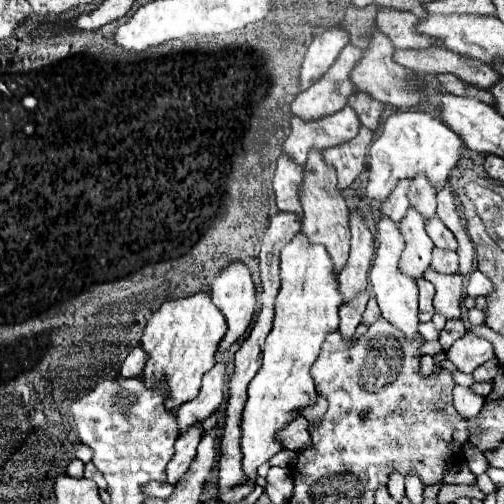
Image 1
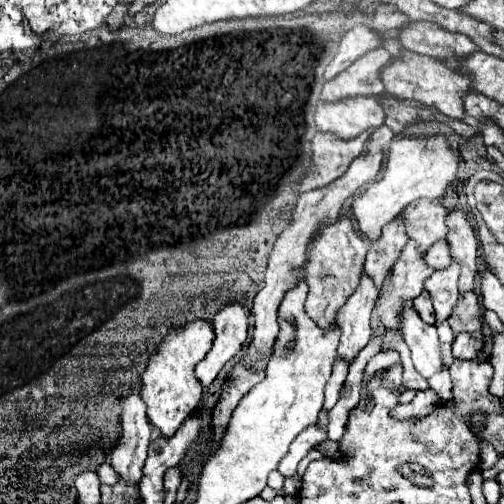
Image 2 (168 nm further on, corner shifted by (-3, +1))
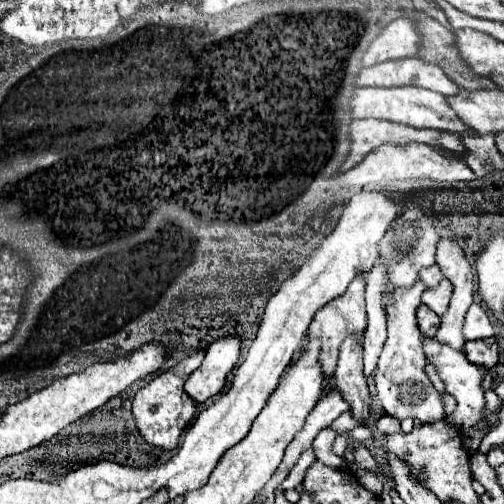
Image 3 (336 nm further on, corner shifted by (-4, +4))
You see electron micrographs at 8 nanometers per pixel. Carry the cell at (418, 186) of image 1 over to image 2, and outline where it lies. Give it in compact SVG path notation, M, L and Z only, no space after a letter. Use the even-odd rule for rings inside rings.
M438 201L414 203L402 213L406 235L416 243L420 255L426 255L434 243L446 237L446 215L448 211Z

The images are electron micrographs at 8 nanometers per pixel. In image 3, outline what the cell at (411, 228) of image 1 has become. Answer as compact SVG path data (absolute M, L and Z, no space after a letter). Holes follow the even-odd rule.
M415 280L413 286L407 288L395 288L387 298L387 340L383 344L383 352L377 362L375 370L375 386L377 386L377 398L387 414L403 420L403 418L419 418L421 422L435 422L445 418L443 404L439 400L439 392L433 388L425 374L425 356L423 356L423 336L419 332L417 320L415 320L415 308L421 302L421 294L425 290L425 284L421 280Z

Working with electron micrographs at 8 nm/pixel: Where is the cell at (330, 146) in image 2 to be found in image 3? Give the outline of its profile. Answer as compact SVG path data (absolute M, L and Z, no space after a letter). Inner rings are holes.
M367 118L367 120L353 120L349 124L349 144L351 150L345 158L345 162L339 166L337 172L347 172L349 168L353 168L359 160L363 160L371 150L375 150L379 144L407 144L407 142L421 142L421 144L431 144L431 146L443 146L451 152L463 152L463 144L461 140L451 134L451 132L441 132L441 130L433 130L433 128L411 128L405 124L395 124L395 122L387 122L387 120L375 120L375 118Z

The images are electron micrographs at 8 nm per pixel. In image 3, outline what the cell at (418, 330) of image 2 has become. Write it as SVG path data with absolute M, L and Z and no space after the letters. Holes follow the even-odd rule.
M423 338L423 352L427 356L427 362L435 366L439 378L445 384L445 390L457 398L457 410L447 416L449 424L455 424L455 428L471 428L477 420L481 420L483 410L483 390L481 390L481 374L475 364L471 364L463 352L453 350L449 344L441 344L437 338Z

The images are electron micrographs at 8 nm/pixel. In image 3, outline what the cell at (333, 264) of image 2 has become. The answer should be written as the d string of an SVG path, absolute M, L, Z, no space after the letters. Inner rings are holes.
M357 274L357 278L347 286L347 292L333 298L331 302L327 302L323 308L317 310L317 314L311 320L309 326L309 336L319 336L323 346L321 346L321 364L327 368L327 372L335 372L335 364L337 364L337 354L339 354L339 344L343 342L345 336L355 334L361 336L365 332L365 278L363 274Z

